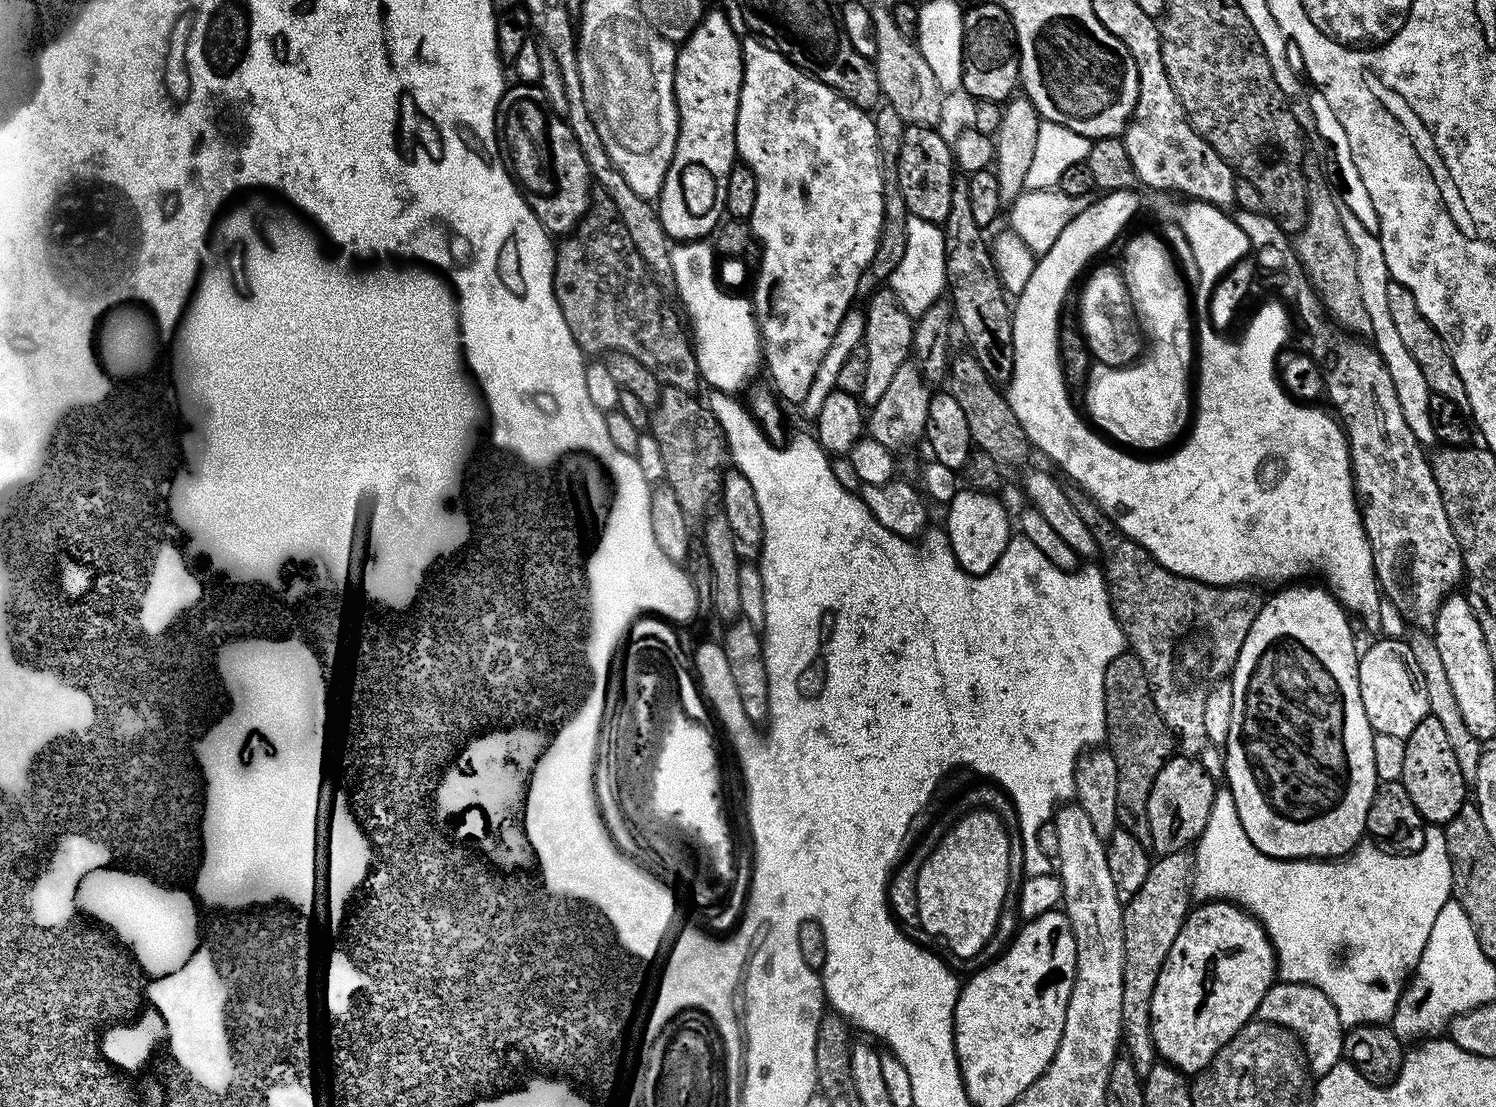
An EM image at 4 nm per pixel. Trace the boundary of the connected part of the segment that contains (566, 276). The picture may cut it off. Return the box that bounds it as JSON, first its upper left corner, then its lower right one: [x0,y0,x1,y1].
[552,195,701,394]

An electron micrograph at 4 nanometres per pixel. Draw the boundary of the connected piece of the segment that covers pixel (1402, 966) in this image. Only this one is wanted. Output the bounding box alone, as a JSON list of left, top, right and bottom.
[1191,786,1453,1029]

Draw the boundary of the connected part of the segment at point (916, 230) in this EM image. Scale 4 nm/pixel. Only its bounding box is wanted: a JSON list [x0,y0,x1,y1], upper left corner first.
[888,216,947,320]

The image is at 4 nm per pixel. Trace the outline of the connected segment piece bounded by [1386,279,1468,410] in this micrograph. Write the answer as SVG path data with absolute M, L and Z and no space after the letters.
M1389 279L1387 289L1387 307L1390 310L1391 320L1393 320L1395 329L1398 330L1399 337L1402 338L1403 345L1406 346L1418 367L1422 370L1422 375L1426 378L1429 390L1434 395L1442 395L1443 398L1450 398L1462 410L1468 407L1468 395L1466 386L1462 378L1458 378L1458 370L1454 370L1454 362L1448 353L1448 347L1442 342L1442 338L1426 322L1422 310L1418 310L1418 302L1414 302L1414 294L1406 290L1399 282Z

